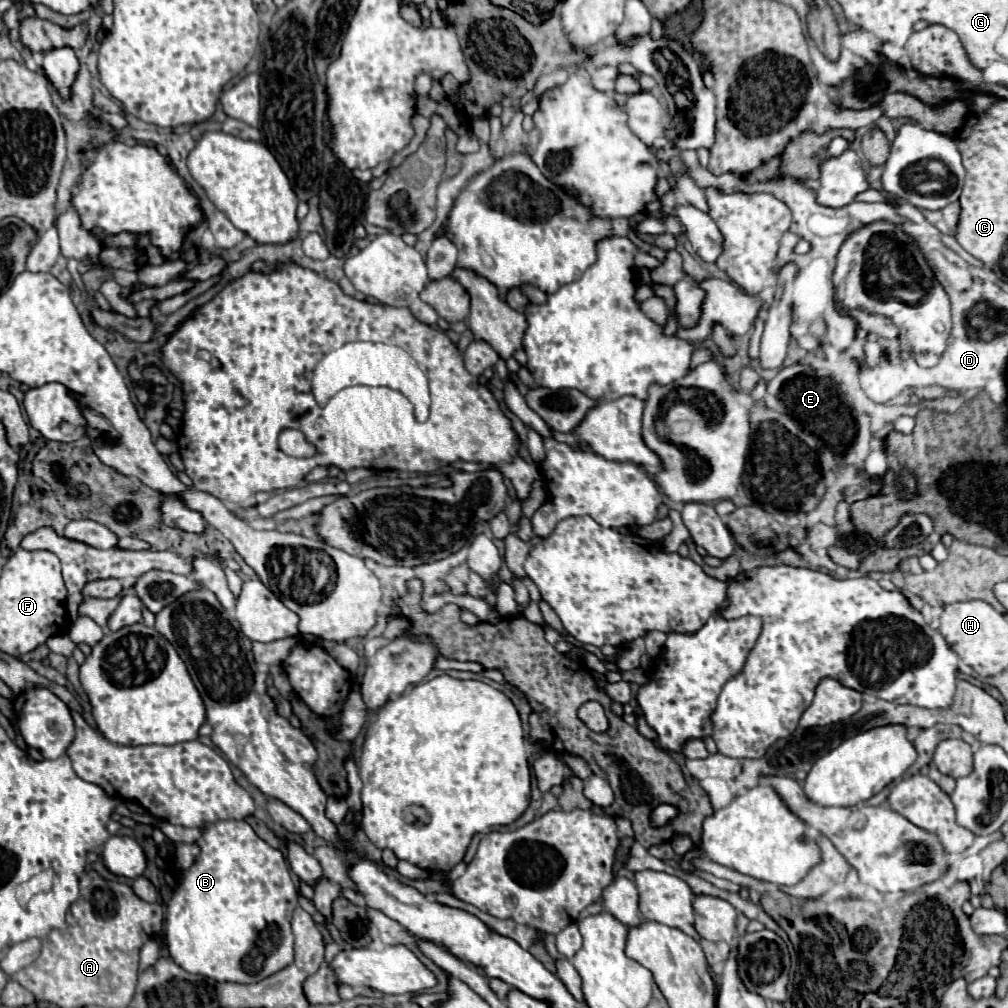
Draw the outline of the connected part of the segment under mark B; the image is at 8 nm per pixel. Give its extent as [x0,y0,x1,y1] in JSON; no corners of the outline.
[165,820,298,984]

